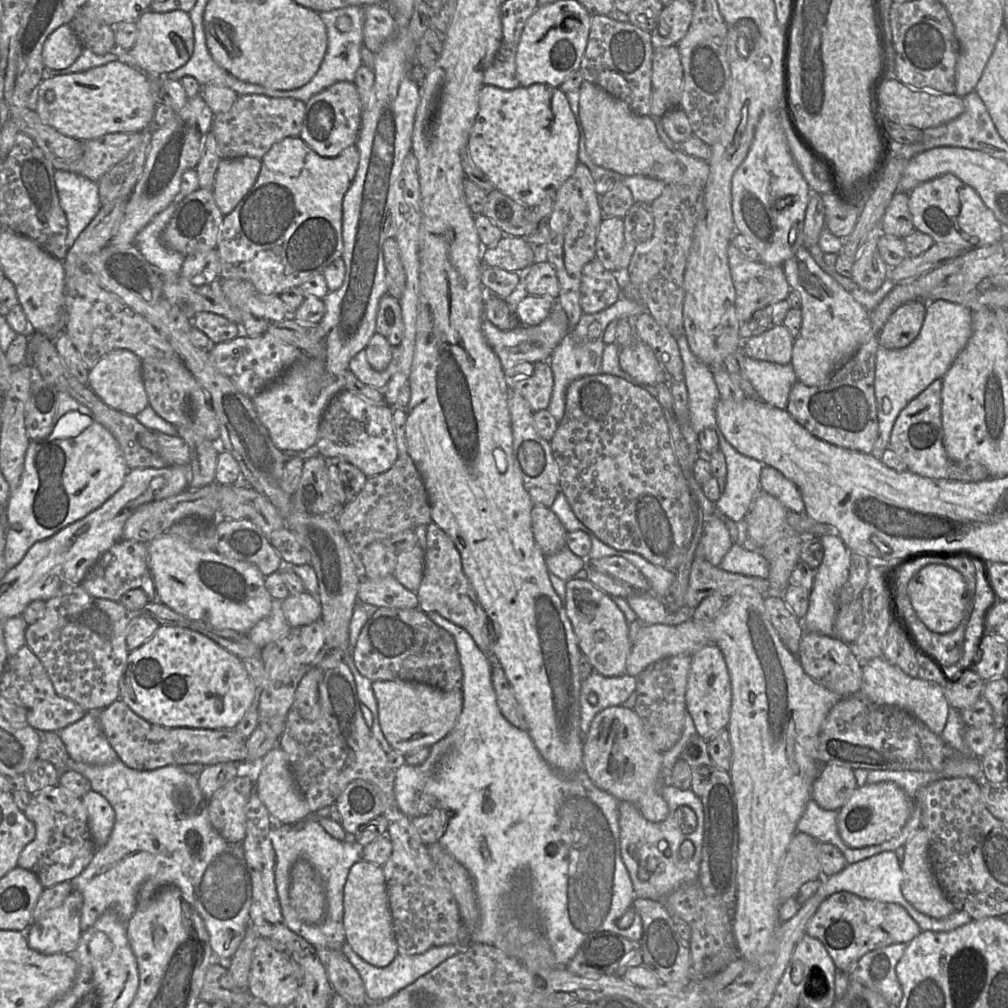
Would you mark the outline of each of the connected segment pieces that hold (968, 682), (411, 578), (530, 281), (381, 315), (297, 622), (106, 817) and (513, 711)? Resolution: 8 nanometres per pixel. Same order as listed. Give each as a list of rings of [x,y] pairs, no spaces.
[[[973,668],[963,672],[958,678],[950,680],[943,688],[950,706],[957,710],[964,710],[982,697],[985,683],[986,681]]]
[[[418,545],[397,556],[394,576],[406,589],[417,592],[424,572],[424,549]]]
[[[538,258],[522,276],[522,290],[533,296],[556,300],[559,282],[554,267],[544,258]]]
[[[389,293],[379,301],[376,327],[377,333],[384,336],[392,347],[400,344],[403,336],[403,320],[400,301]]]
[[[308,592],[289,595],[282,601],[282,609],[291,627],[309,625],[321,618],[320,602]]]
[[[89,790],[82,798],[87,812],[88,827],[97,846],[103,846],[115,823],[115,812],[108,800],[100,793]]]
[[[495,663],[491,668],[491,679],[495,691],[497,705],[508,722],[515,727],[527,731],[523,710],[515,698],[514,691],[506,678],[503,669]]]

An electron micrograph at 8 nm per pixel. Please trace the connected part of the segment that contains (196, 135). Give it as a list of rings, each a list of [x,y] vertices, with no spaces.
[[[201,93],[188,99],[184,108],[165,126],[153,132],[143,173],[127,197],[124,217],[109,244],[130,246],[137,234],[180,192],[183,174],[196,168],[206,135],[210,132],[214,114]]]

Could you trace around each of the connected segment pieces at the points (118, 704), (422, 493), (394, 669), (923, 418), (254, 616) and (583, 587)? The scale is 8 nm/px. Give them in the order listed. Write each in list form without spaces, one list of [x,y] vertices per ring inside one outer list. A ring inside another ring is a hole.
[[[121,699],[99,711],[101,728],[120,759],[136,770],[153,770],[168,765],[200,764],[219,762],[245,762],[246,739],[234,729],[204,729],[188,727],[163,727],[138,716]]]
[[[398,455],[389,470],[367,478],[357,497],[337,511],[336,518],[355,555],[360,555],[374,541],[387,540],[405,530],[429,525],[432,522],[429,498],[411,457]]]
[[[378,608],[362,627],[352,656],[358,671],[371,681],[405,680],[445,691],[462,688],[463,670],[453,636],[436,625],[420,608]]]
[[[942,379],[932,382],[898,415],[891,431],[888,448],[907,465],[907,470],[931,479],[948,479],[961,482],[979,482],[990,478],[988,470],[978,462],[953,462],[947,456],[943,443]]]
[[[163,533],[147,544],[148,566],[153,579],[156,599],[173,611],[216,629],[230,629],[246,634],[258,621],[267,617],[273,598],[265,587],[265,576],[254,565],[229,559],[216,551],[202,551],[168,533]]]
[[[570,579],[566,582],[564,607],[572,623],[579,650],[594,671],[605,677],[626,674],[626,660],[631,651],[630,627],[614,599],[588,580]]]

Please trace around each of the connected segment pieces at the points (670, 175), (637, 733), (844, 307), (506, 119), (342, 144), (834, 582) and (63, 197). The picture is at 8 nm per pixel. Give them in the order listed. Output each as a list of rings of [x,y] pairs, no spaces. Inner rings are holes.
[[[585,80],[578,90],[579,118],[586,151],[594,164],[622,176],[641,175],[660,180],[666,185],[705,188],[710,172],[708,163],[686,155],[678,147],[667,148],[658,136],[655,121],[650,115],[636,114],[626,102]]]
[[[622,705],[614,706],[598,713],[591,723],[587,739],[583,744],[583,769],[596,787],[619,801],[632,803],[646,820],[657,823],[665,820],[669,814],[668,805],[660,793],[662,784],[667,784],[662,781],[662,754],[653,748],[634,710]]]
[[[803,246],[795,252],[794,256],[783,263],[782,268],[791,291],[795,291],[801,298],[802,322],[800,333],[793,342],[791,365],[799,382],[809,387],[822,386],[837,369],[855,355],[860,346],[868,339],[871,330],[869,311],[833,277],[825,273],[812,258],[809,250]]]
[[[536,83],[504,90],[484,85],[479,92],[479,111],[469,134],[467,149],[472,162],[487,176],[495,189],[530,208],[559,189],[573,174],[578,163],[579,129],[559,87]]]
[[[340,81],[314,95],[306,103],[305,114],[299,137],[319,156],[334,158],[349,146],[356,145],[362,120],[362,106],[354,82]]]
[[[824,535],[820,537],[820,541],[823,546],[823,559],[817,570],[814,571],[813,586],[809,592],[808,611],[802,620],[802,624],[805,631],[835,637],[834,621],[838,612],[836,593],[848,579],[852,552],[838,535]]]
[[[58,169],[54,180],[67,219],[66,245],[70,248],[102,207],[98,184],[78,173]]]

